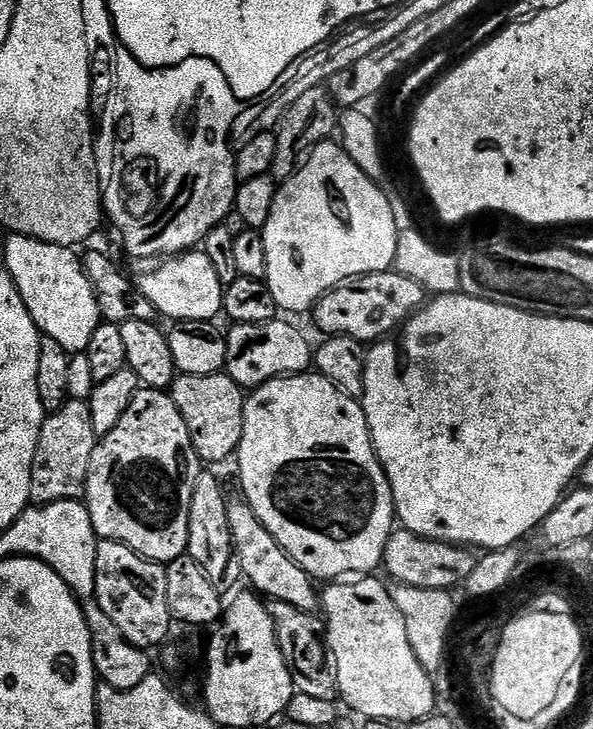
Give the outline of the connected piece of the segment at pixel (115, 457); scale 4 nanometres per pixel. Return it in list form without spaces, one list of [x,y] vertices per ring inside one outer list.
[[[141,387],[130,406],[126,406],[122,422],[118,422],[110,434],[97,439],[90,458],[82,500],[88,505],[97,537],[118,542],[155,564],[166,566],[185,555],[190,538],[190,498],[194,498],[194,482],[198,482],[201,471],[202,461],[194,450],[194,442],[190,442],[186,418],[182,418],[171,395],[158,388]]]

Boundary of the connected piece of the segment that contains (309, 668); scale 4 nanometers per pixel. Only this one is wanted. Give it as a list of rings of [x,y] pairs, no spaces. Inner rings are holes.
[[[269,599],[268,613],[276,627],[276,637],[288,667],[292,670],[292,683],[295,691],[302,696],[322,698],[335,701],[338,696],[336,677],[330,667],[329,657],[326,655],[326,624],[323,619],[315,620],[312,612],[303,612],[290,602]]]

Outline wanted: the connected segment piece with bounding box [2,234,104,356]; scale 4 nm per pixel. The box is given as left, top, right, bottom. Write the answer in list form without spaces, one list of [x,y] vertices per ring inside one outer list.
[[[15,234],[7,238],[9,240],[5,242],[2,254],[6,258],[10,278],[14,278],[14,286],[18,286],[22,302],[26,302],[26,310],[35,315],[35,324],[70,355],[85,353],[91,335],[104,320],[100,314],[94,284],[85,274],[81,255],[66,244],[51,244]]]

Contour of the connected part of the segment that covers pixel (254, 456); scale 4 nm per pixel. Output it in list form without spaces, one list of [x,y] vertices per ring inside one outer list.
[[[309,370],[301,372],[299,376],[279,376],[262,386],[251,389],[244,402],[244,425],[242,426],[242,442],[238,453],[240,460],[240,488],[243,499],[258,514],[262,526],[270,530],[270,534],[286,550],[286,554],[302,570],[317,581],[336,582],[341,578],[351,577],[353,574],[372,574],[375,568],[379,569],[384,562],[384,551],[390,534],[397,523],[396,507],[392,501],[390,482],[376,457],[376,448],[372,445],[372,435],[368,429],[368,419],[364,413],[363,403],[355,396],[347,396],[341,388],[334,386],[334,382],[325,376]]]

